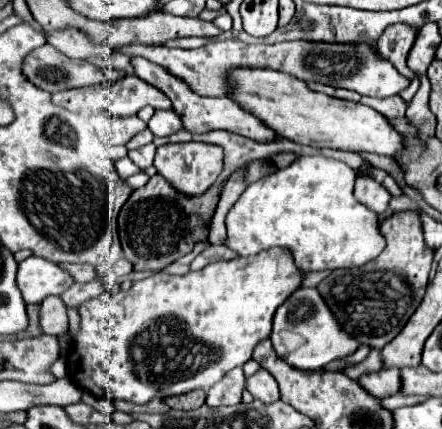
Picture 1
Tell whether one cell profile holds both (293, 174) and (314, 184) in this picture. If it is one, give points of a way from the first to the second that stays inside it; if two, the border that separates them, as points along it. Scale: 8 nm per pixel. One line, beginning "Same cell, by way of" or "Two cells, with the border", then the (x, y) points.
Same cell, by way of (303, 175)

